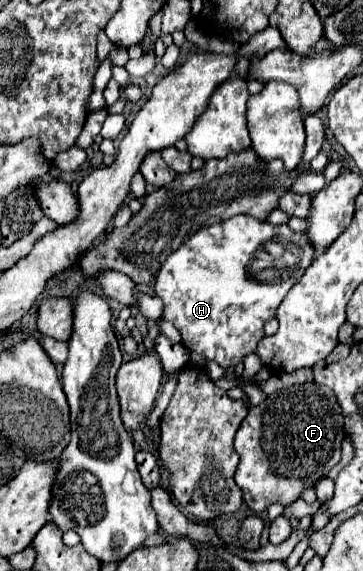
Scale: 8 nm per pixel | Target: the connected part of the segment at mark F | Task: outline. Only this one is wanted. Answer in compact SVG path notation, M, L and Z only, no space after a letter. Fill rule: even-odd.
M310 383L310 395L304 389L280 389L268 395L258 407L250 407L248 417L242 421L236 437L234 449L240 455L240 463L236 469L236 485L244 493L244 501L256 513L266 511L268 505L294 503L300 493L308 487L314 487L320 479L328 475L328 471L340 461L340 445L344 439L344 417L334 393L328 387Z

